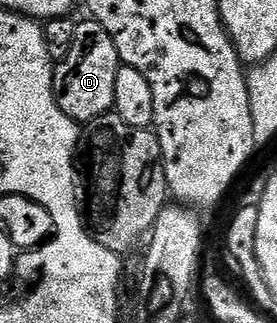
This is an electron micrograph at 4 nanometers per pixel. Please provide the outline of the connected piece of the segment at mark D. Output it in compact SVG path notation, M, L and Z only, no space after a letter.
M91 18L81 19L74 30L74 46L70 46L70 54L62 58L52 74L52 85L58 106L62 114L83 126L94 118L107 116L115 109L114 86L118 83L118 70L122 67L118 46L114 46L114 38L102 30L102 26Z

